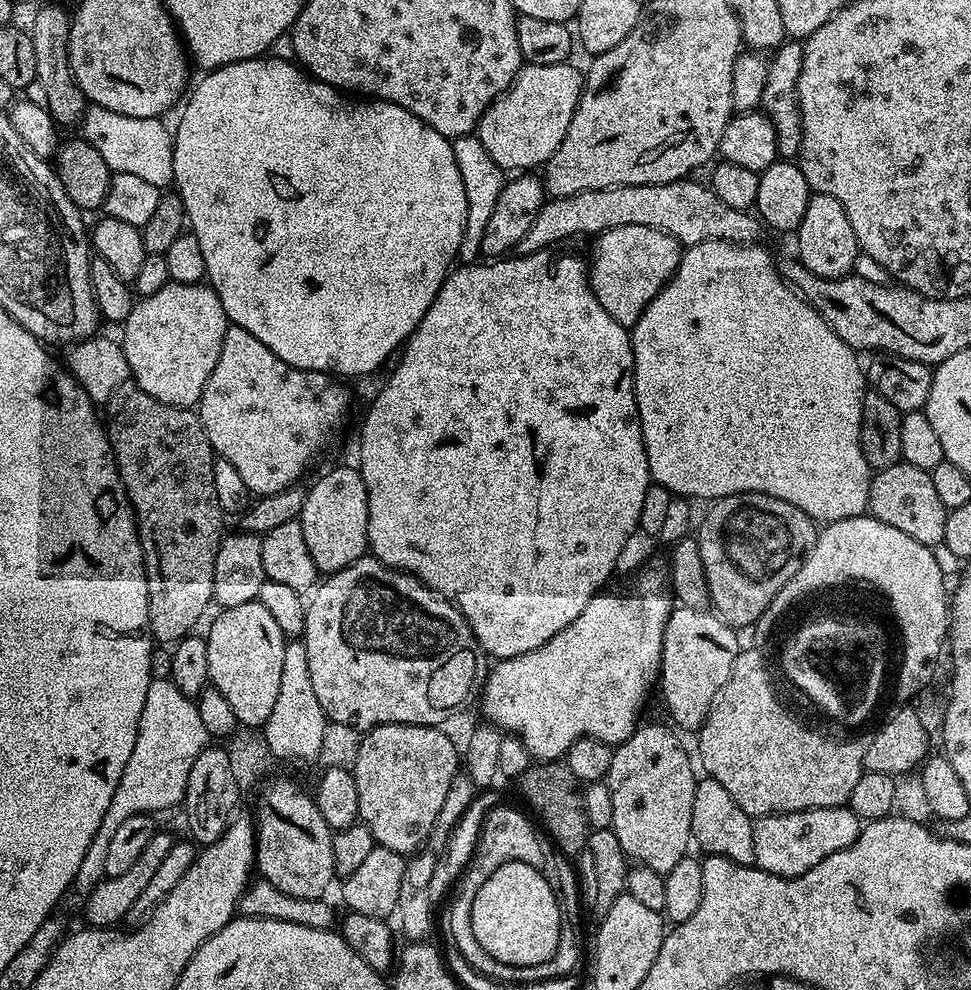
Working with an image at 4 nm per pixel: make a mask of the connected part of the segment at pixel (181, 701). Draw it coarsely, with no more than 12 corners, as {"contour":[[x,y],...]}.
{"contour":[[153,679],[130,762],[78,866],[88,897],[126,818],[183,801],[210,737],[196,700]]}

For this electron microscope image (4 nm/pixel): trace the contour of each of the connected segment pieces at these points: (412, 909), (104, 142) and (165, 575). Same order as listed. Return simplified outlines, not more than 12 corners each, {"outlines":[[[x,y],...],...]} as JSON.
{"outlines":[[[463,770],[434,818],[427,847],[404,865],[398,898],[409,941],[431,937],[443,886],[432,883],[452,832],[477,795]],[[89,107],[87,140],[108,169],[161,190],[173,133],[160,118]],[[134,382],[108,444],[136,517],[148,631],[213,603],[226,520],[193,409]]]}

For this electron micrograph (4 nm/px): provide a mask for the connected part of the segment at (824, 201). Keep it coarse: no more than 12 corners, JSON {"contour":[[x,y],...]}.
{"contour":[[817,192],[794,233],[799,263],[837,280],[858,245],[842,202]]}

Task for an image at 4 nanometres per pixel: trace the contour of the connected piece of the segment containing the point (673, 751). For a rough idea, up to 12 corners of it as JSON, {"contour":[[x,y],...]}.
{"contour":[[637,727],[606,777],[629,861],[689,855],[698,776],[677,733]]}

